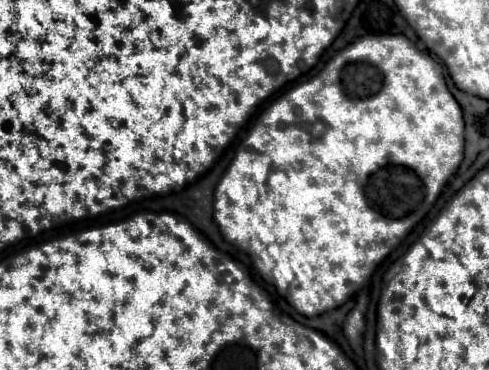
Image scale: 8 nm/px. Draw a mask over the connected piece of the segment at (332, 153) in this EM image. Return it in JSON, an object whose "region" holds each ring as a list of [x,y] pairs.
{"region":[[[402,34],[363,36],[340,50],[320,76],[288,90],[280,100],[268,106],[252,126],[250,134],[238,148],[235,158],[226,170],[224,178],[214,192],[214,222],[222,236],[252,256],[258,274],[278,288],[278,294],[286,298],[296,312],[304,316],[318,316],[322,312],[342,306],[356,294],[366,280],[380,266],[380,262],[400,246],[400,242],[428,214],[436,198],[450,178],[456,174],[464,156],[464,120],[462,108],[446,88],[444,68],[426,52],[420,52]]]}

